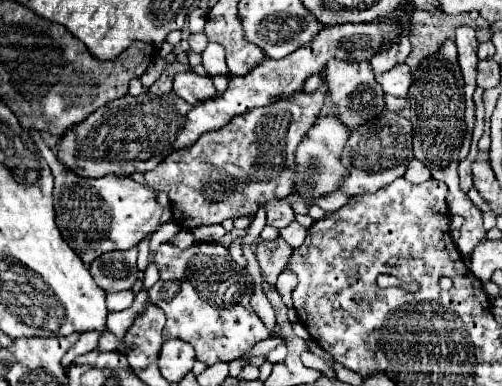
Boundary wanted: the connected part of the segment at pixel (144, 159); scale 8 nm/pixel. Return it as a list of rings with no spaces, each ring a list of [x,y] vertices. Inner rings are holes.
[[[389,20],[373,24],[325,26],[313,38],[311,46],[301,46],[299,50],[295,50],[295,54],[289,54],[287,58],[281,60],[271,60],[265,56],[263,62],[255,66],[255,70],[243,76],[231,74],[229,86],[223,94],[199,102],[187,114],[185,114],[185,102],[173,92],[163,96],[151,92],[141,92],[139,96],[125,94],[123,98],[111,100],[107,102],[107,106],[101,106],[99,110],[89,114],[87,120],[79,122],[79,126],[67,130],[67,134],[61,136],[57,160],[69,172],[81,178],[99,178],[105,174],[131,176],[135,172],[149,172],[173,150],[195,144],[195,140],[203,132],[217,130],[239,114],[245,114],[253,108],[267,106],[279,98],[295,94],[297,90],[303,88],[307,76],[317,74],[327,66],[329,58],[349,62],[371,60],[373,52],[377,52],[387,38],[395,40],[397,28],[399,26]],[[133,144],[137,144],[137,150],[133,150]]]

